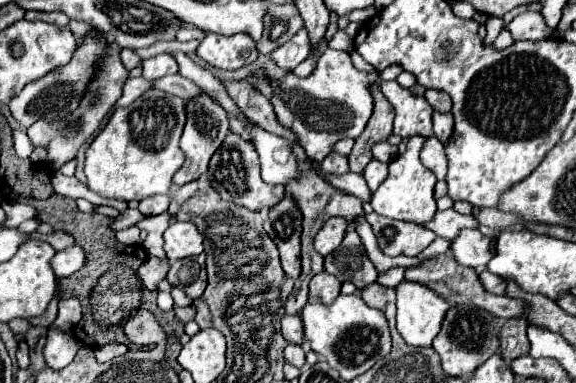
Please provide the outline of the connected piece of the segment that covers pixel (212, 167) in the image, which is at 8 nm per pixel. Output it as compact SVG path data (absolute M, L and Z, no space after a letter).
M233 133L225 137L221 147L213 153L209 161L209 181L211 187L219 193L223 201L231 201L235 205L247 207L251 211L259 211L263 207L271 209L285 197L283 185L269 185L259 175L259 157L253 145L247 145L247 141L239 141Z

